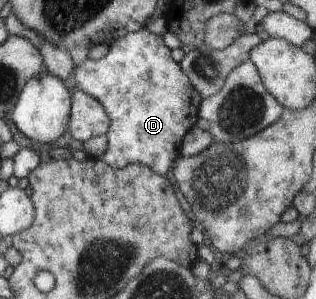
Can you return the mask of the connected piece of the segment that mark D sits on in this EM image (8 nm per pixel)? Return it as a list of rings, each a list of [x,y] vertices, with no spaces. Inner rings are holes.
[[[146,28],[122,36],[118,34],[112,38],[107,55],[97,61],[83,59],[75,67],[69,84],[71,88],[80,89],[99,101],[111,119],[106,135],[107,151],[102,157],[105,163],[117,169],[123,169],[132,163],[143,164],[163,177],[166,177],[169,168],[180,155],[183,137],[197,123],[199,105],[203,101],[197,89],[193,89],[191,81],[187,79],[179,63],[171,56],[171,49],[163,43],[162,36],[155,35]]]

